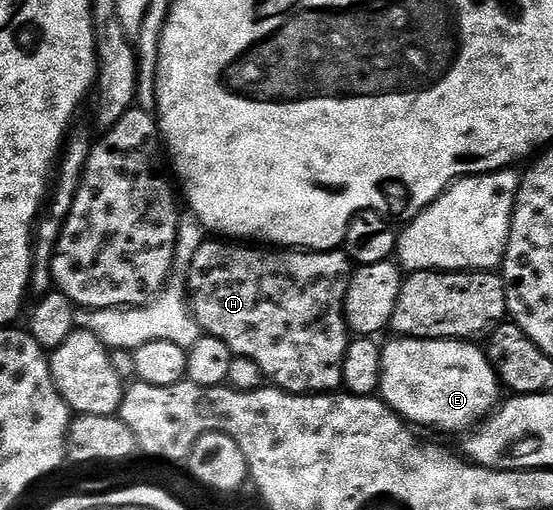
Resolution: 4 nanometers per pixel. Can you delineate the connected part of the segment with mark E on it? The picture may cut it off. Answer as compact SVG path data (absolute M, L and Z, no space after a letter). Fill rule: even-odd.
M391 337L387 344L382 344L378 394L395 414L416 428L432 427L435 431L470 432L498 408L501 402L499 391L501 392L501 384L493 365L487 360L486 350L474 342L462 339Z

